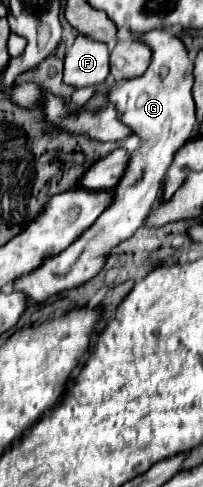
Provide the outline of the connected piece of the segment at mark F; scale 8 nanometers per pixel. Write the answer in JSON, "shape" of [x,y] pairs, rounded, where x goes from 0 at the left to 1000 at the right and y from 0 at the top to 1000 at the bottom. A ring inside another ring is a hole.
{"shape":[[[384,70],[374,86],[325,107],[315,168],[365,181],[473,177],[532,156],[532,94]]]}

